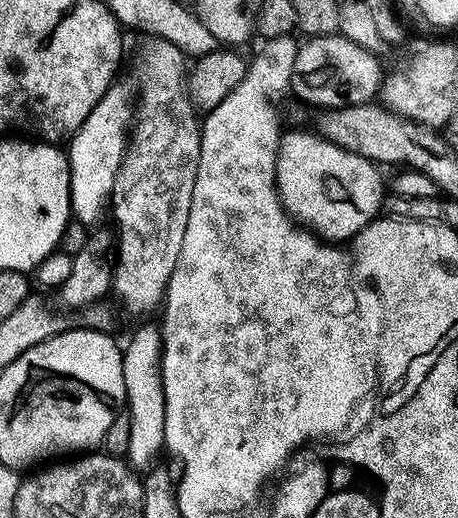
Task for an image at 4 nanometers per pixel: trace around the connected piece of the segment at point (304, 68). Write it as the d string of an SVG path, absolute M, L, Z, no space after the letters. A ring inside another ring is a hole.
M340 32L310 37L295 56L295 72L291 83L292 93L316 108L336 108L354 102L367 102L378 97L382 89L382 59L367 48L360 47Z

